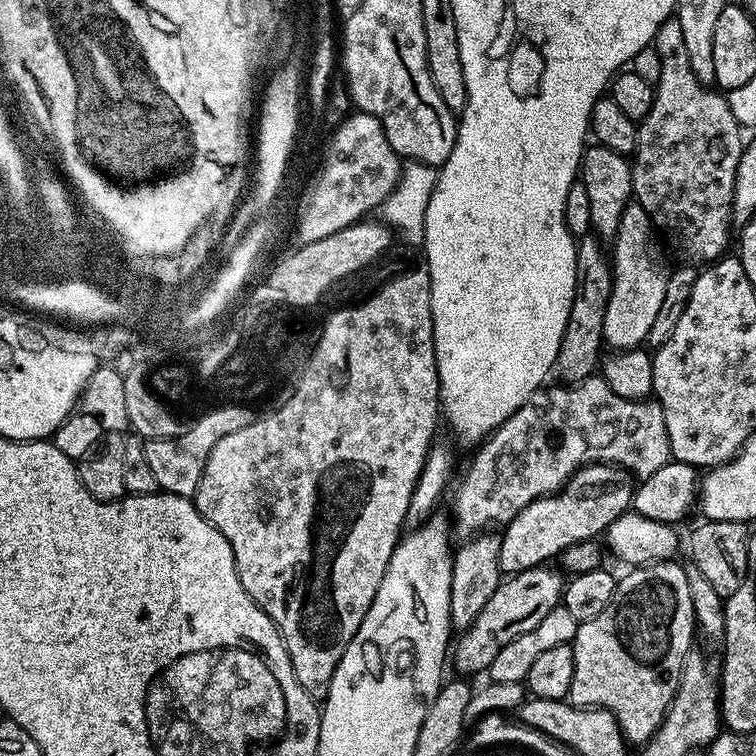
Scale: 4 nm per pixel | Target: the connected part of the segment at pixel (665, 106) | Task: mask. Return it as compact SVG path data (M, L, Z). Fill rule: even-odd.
M675 18L658 26L654 47L658 62L662 62L662 74L658 74L658 82L654 86L656 93L650 114L639 121L636 130L636 150L630 157L632 194L635 203L650 214L652 224L664 235L670 248L676 248L701 264L708 264L718 260L727 251L730 236L728 228L732 226L732 195L746 136L743 136L742 125L734 118L734 110L730 110L727 95L705 86L694 74L682 26L678 26Z

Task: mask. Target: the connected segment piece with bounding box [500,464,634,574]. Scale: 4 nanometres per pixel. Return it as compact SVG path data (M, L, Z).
M588 464L579 468L564 487L550 496L543 496L540 500L530 502L519 512L513 520L503 525L500 536L500 570L504 574L525 572L531 568L538 568L552 562L552 559L563 557L564 551L583 540L596 540L603 537L606 530L625 512L629 511L634 491L634 477L624 468L617 468L615 464Z

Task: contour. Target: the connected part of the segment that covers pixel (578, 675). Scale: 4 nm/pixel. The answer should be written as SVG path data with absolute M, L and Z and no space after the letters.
M675 559L633 567L617 579L614 598L594 618L583 621L572 640L574 678L567 699L580 708L604 708L614 714L629 745L644 746L659 730L678 690L684 660L693 651L692 632L697 627L685 565Z

